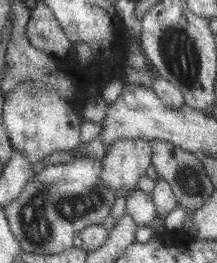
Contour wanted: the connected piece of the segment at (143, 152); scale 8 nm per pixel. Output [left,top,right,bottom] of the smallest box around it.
[101,139,151,197]

